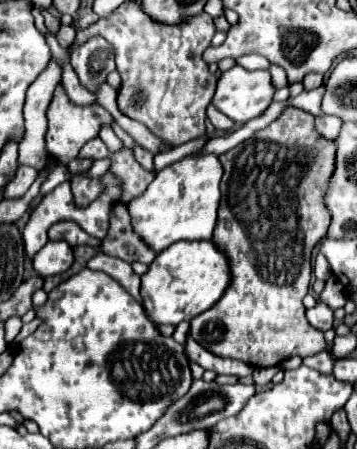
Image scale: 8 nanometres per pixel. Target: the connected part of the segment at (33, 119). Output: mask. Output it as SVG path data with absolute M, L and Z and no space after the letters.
M49 60L49 68L37 76L37 80L27 90L25 100L25 136L19 142L19 164L33 166L37 170L45 168L47 164L47 150L45 150L45 132L47 132L47 108L49 100L53 98L53 88L61 84L63 68L57 60Z

